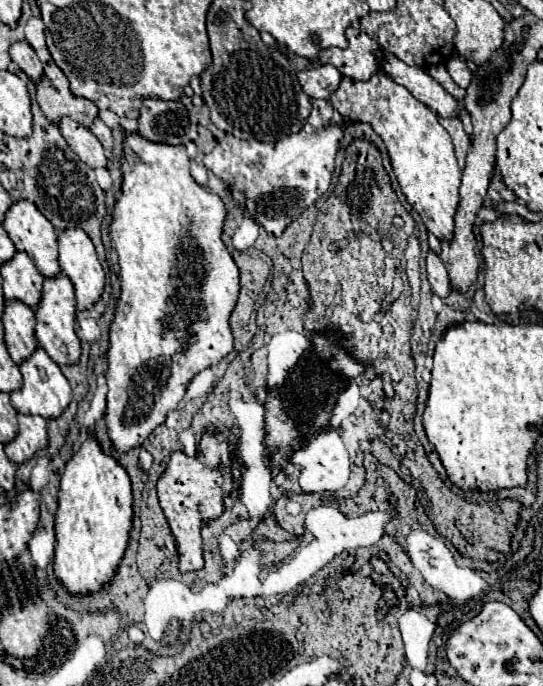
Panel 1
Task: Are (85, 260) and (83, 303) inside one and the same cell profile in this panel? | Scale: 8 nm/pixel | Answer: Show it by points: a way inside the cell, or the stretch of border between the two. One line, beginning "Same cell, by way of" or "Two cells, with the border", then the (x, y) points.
Same cell, by way of (86, 299)

